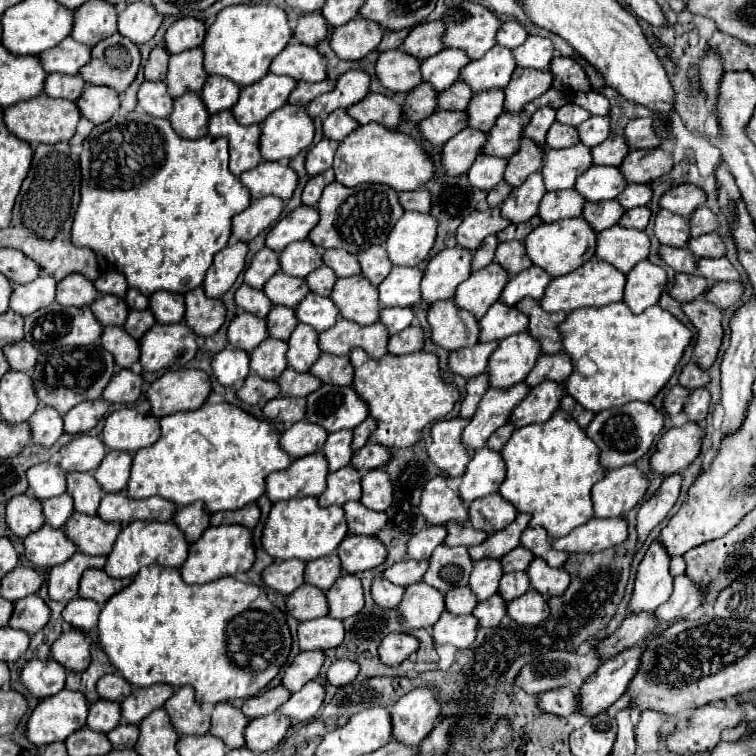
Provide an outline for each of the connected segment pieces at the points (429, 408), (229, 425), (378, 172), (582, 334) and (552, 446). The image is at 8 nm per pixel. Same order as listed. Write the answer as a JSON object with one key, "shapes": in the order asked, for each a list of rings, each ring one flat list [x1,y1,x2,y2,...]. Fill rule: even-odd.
{"shapes":[[[358,348,350,352,350,360,356,370,352,386,370,404,370,414,378,422,378,428,372,432,372,440,392,450,418,442,424,428,444,418,460,398,460,390,456,388,456,384,448,384,442,380,436,354,386,354,378,360]],[[228,402,204,404,198,410,164,416,160,418,160,426,160,440,154,446,142,448,138,450,138,454,134,454,130,482,126,486,130,498,162,496,174,502,176,506,186,506,196,500,202,500,206,504,206,512,210,514,222,510,238,510,246,504,256,502,266,492,266,476,270,472,284,470,292,462,292,456,280,446,282,432,274,424,258,420,252,414]],[[370,122,366,126,360,126,352,134,348,134,340,146,334,160,334,172,336,180,344,186,358,186,364,182,378,182,394,186,394,190,416,190,422,184,426,184,434,176,434,162,428,156,428,152,422,148,422,144,404,132,390,130,380,122],[402,154,402,158,394,156]],[[624,302,574,310,560,330,564,350,572,356,573,365,566,390,576,402,596,414,632,400,650,402,672,378,692,340,692,332,668,310,650,306,644,314,634,314]],[[556,410,546,424,518,428,506,442,502,456,508,472,500,484,500,494,510,500,518,512,532,514,532,528,542,526,550,536,560,538,594,518,590,490,606,470,600,464,600,448,570,414]]]}

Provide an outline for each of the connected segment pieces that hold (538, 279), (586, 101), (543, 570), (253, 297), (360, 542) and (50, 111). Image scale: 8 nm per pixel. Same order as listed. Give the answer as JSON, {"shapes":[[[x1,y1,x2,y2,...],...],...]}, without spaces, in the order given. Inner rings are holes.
{"shapes":[[[532,266,520,274,516,274,504,288,500,300,506,302,508,306,514,306,516,302,520,302,522,298,530,296,530,298,536,298,536,300,542,300,548,284,550,284,552,276,546,274,546,270,538,268,538,266]],[[594,90,578,92,572,102,586,108,586,110,590,110,590,114,594,114,594,116,608,116,610,114,608,98,604,94,600,94,600,92,594,92]],[[534,558,534,562,528,568,528,576,532,588,536,588,544,598,564,594,570,584,570,576,564,568,550,568,542,558]],[[242,284,242,286,236,290,234,298,236,298,236,304,238,304,240,310,250,312,250,314,254,314,254,316,258,316,258,318,266,318,268,312,272,310,272,302,270,302,270,298,264,294,264,290,256,290,256,288,248,286,248,284]],[[346,536,338,546,342,570,358,574,372,570,386,560,386,548,376,536]],[[46,94,36,96,32,100,24,100,18,104,12,104,4,110,4,122,8,130,32,146,38,144,58,144,64,140,70,140,76,134,76,124,82,118,78,106,72,100,62,100,62,98,50,98]]]}

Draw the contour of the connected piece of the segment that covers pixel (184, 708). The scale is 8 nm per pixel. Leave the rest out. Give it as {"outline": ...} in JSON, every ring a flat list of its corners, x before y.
{"outline":[[182,686,164,706,180,736,206,734,210,730,210,716,202,712,192,686]]}

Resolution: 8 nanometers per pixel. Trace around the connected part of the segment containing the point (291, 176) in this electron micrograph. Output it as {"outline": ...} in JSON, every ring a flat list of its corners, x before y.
{"outline":[[260,162,256,168,244,172,240,180,244,186,248,186,252,200,258,200,266,194,288,200,298,186,298,174,280,162]]}

